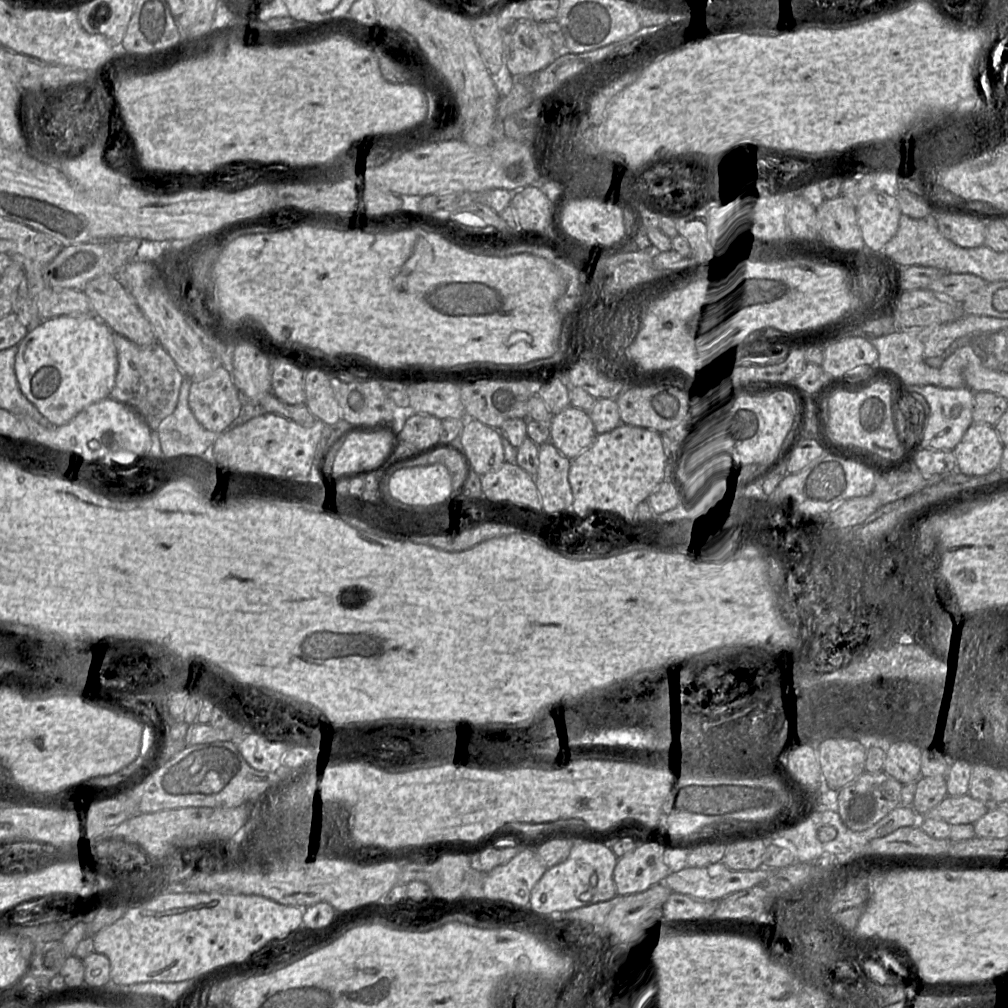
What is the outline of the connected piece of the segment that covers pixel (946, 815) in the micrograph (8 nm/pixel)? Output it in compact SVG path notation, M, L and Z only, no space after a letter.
M966 794L961 797L947 796L928 813L920 816L925 818L932 818L935 820L942 820L950 825L959 825L959 824L973 824L977 820L982 818L987 812L988 812L987 805Z

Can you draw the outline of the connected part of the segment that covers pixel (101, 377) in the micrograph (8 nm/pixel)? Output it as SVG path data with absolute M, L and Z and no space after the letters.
M69 314L41 322L18 344L15 374L23 395L53 426L71 421L87 406L110 396L118 368L113 331L95 314Z

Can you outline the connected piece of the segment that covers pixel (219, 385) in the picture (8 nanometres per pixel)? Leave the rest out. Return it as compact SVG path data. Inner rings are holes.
M218 365L209 377L192 383L188 404L196 420L206 430L221 434L240 415L244 400L232 374Z

